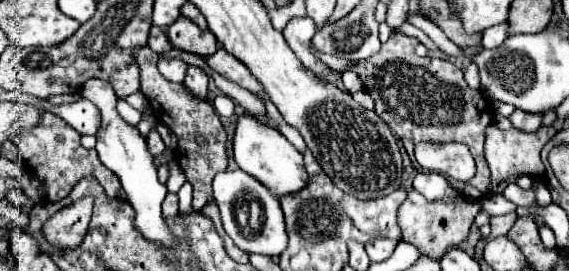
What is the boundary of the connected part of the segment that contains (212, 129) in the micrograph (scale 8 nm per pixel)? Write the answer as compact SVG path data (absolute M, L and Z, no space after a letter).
M141 46L133 50L133 58L141 68L141 92L149 98L149 104L153 108L153 114L159 124L165 124L171 132L177 136L177 150L175 158L181 170L187 176L187 182L193 186L193 210L199 212L211 198L211 182L217 172L227 170L227 134L225 128L219 122L219 116L215 114L213 106L209 102L203 102L189 94L183 84L167 82L159 70L157 60L159 54L153 52L149 46Z

